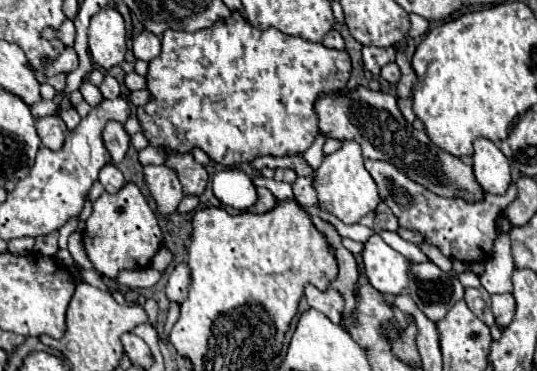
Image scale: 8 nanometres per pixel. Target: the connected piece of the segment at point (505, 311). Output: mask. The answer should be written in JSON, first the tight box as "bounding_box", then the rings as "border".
{"bounding_box":[492,294,516,328],"border":[[[494,294],[492,296],[492,312],[494,312],[498,326],[506,328],[512,322],[514,308],[516,308],[516,302],[514,302],[512,294]]]}

